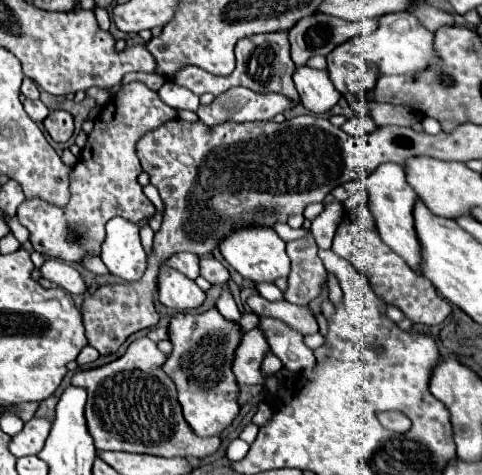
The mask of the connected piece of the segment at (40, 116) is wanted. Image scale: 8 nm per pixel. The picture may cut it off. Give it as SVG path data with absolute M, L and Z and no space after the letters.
M25 100L23 102L25 106L25 112L35 120L35 122L43 122L49 114L49 108L41 102L41 100Z

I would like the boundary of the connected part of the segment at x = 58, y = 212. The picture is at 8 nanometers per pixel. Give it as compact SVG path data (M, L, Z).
M143 82L121 86L97 116L87 144L69 174L71 200L65 206L55 206L41 198L29 198L17 208L17 218L21 226L29 230L33 250L65 262L81 262L85 256L101 254L105 224L113 216L121 216L133 224L149 220L155 210L137 180L142 168L135 154L135 144L149 130L175 118L177 110L167 106L159 94L149 90Z

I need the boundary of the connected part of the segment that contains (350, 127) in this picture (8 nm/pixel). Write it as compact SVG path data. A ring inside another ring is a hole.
M367 114L367 116L355 116L355 118L349 118L341 130L353 138L361 138L361 136L367 136L371 132L377 130L377 124L373 122L373 118Z

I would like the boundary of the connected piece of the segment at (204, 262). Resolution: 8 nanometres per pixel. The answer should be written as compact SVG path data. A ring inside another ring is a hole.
M201 258L201 276L211 284L225 284L229 280L229 270L215 258Z

